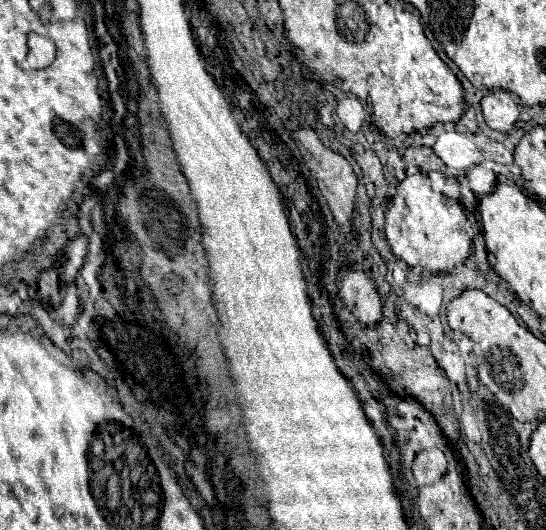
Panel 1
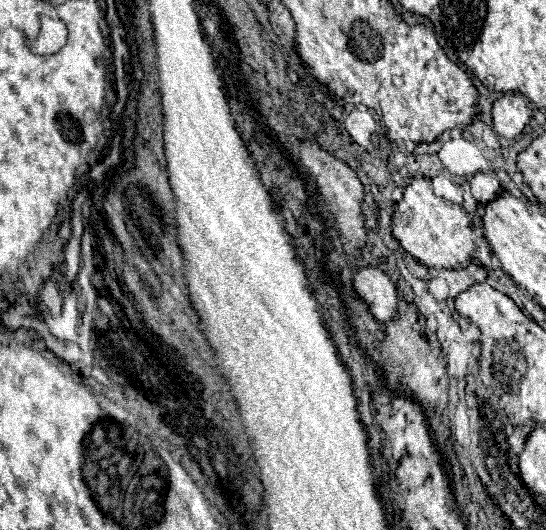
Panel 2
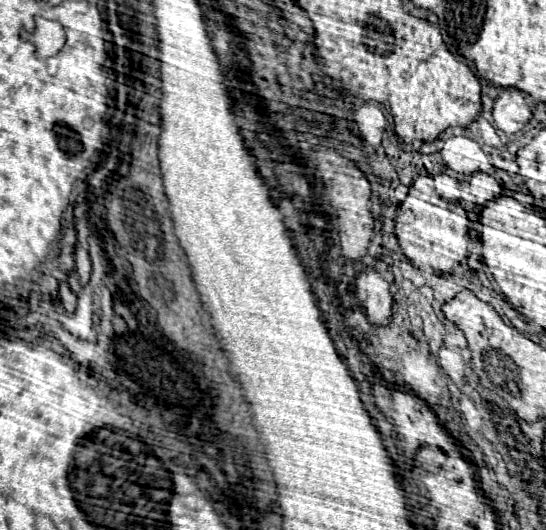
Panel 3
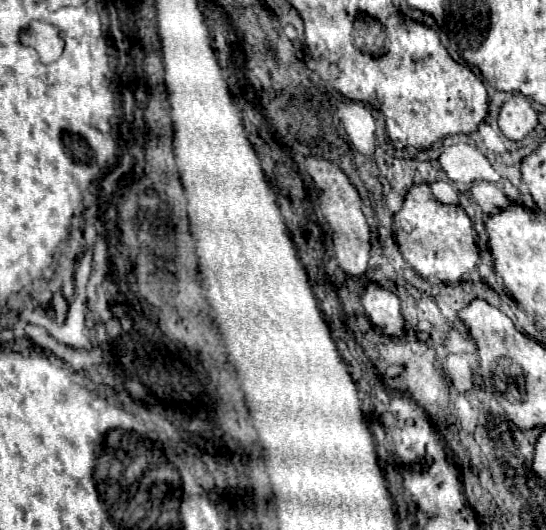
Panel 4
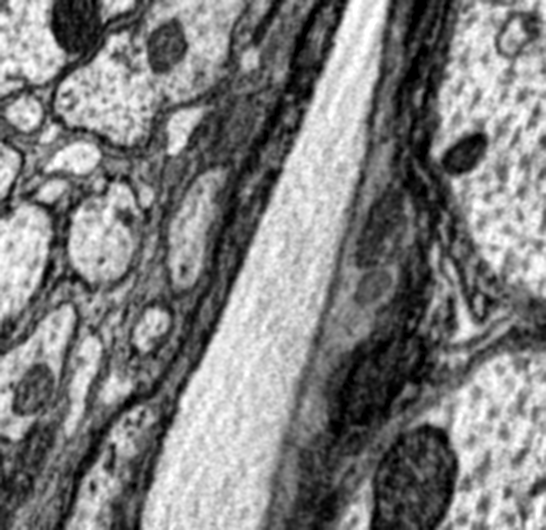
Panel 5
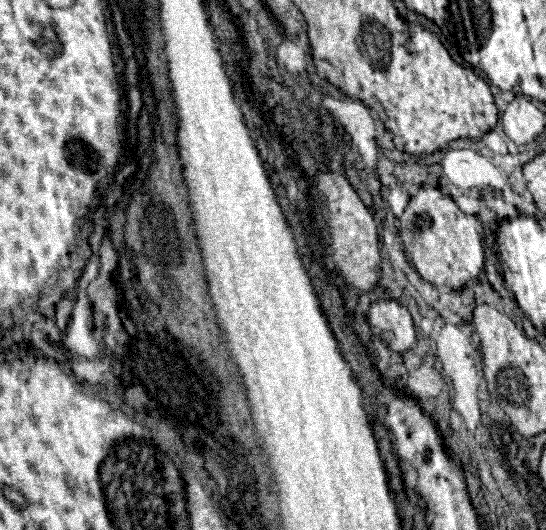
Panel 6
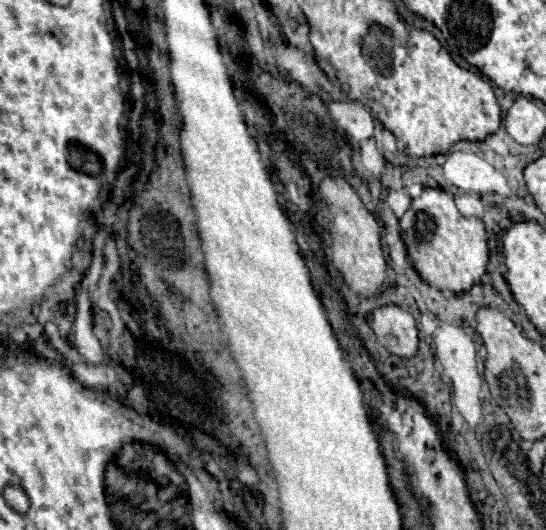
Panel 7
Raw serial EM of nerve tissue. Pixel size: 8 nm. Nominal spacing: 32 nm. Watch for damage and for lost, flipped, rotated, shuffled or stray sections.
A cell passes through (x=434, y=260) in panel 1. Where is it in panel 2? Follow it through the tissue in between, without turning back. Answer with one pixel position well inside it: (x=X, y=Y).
(x=435, y=230)

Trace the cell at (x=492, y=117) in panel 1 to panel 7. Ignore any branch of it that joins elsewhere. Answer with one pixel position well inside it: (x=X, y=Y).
(x=526, y=124)

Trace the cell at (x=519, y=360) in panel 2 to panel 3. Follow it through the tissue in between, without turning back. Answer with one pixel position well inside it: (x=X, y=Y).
(x=531, y=379)

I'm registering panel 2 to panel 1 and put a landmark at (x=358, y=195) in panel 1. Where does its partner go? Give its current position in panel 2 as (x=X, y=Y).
(x=361, y=196)

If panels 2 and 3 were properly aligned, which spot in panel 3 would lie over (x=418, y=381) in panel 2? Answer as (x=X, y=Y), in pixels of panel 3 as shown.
(x=413, y=376)

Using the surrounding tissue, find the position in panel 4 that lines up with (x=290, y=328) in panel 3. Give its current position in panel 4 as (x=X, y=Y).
(x=290, y=325)

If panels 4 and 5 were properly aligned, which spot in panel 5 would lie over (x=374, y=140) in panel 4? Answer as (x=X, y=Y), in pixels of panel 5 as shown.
(x=166, y=140)

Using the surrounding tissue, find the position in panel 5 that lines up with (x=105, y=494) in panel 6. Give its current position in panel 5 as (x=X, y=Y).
(x=446, y=489)

